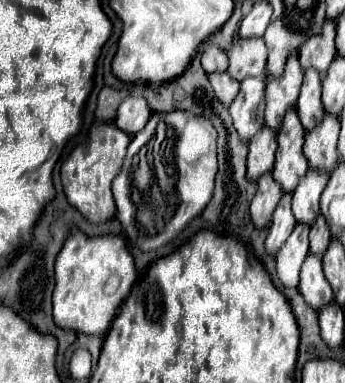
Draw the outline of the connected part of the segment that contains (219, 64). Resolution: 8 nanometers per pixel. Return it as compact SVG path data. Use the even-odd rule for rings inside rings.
M207 47L203 53L201 53L201 67L207 71L207 73L219 73L219 71L225 71L227 69L227 57L225 57L225 51L219 49L219 47Z

